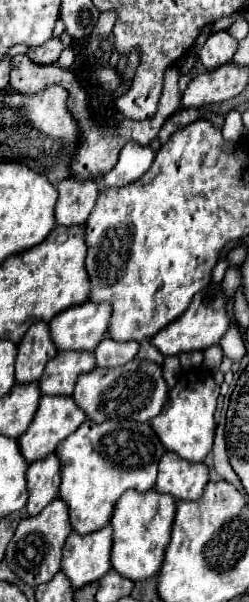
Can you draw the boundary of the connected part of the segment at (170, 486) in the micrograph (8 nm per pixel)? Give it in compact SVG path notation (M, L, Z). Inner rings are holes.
M164 453L158 465L158 479L154 491L168 493L174 499L196 501L202 497L208 483L208 467L204 463L190 463L176 453Z

